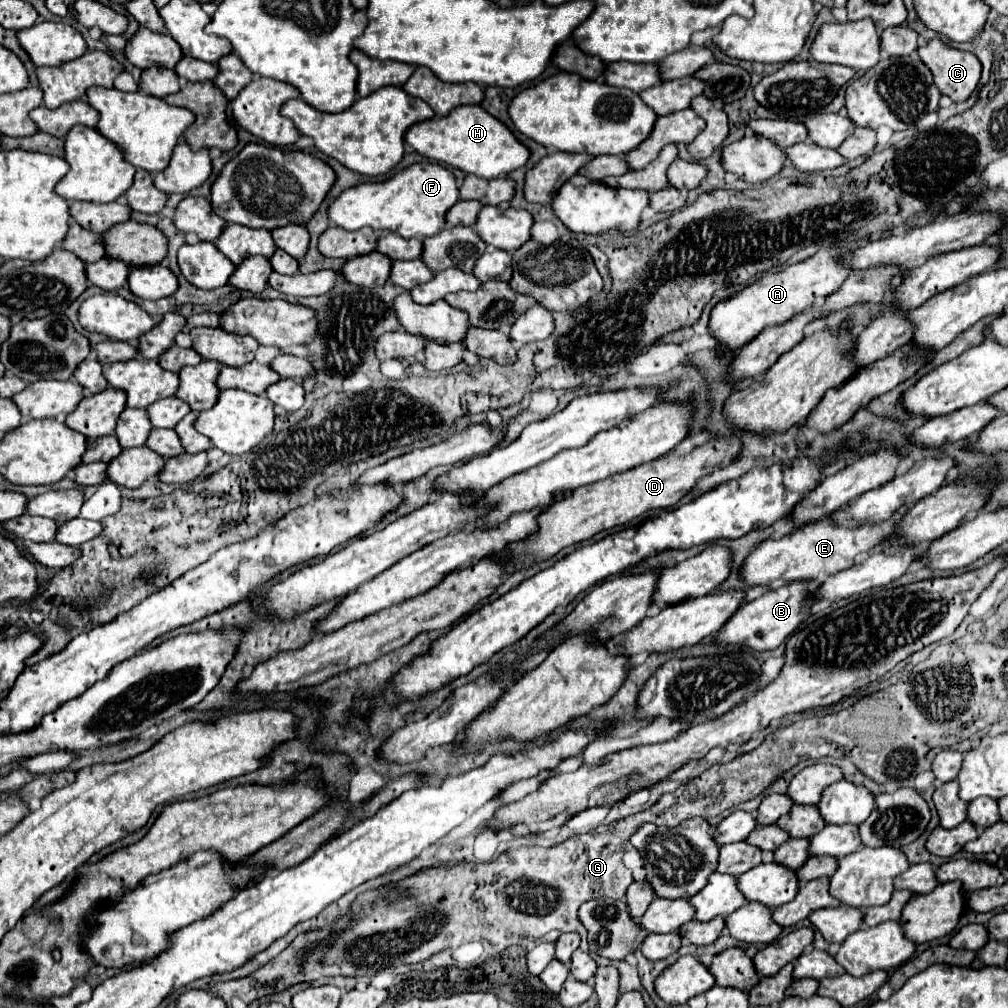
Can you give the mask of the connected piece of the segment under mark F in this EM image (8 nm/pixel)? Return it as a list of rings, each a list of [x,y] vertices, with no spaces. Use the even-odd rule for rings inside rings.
[[[419,162],[383,182],[363,182],[345,190],[329,204],[329,220],[345,230],[369,226],[373,230],[391,230],[403,238],[435,236],[445,228],[445,214],[459,200],[455,176],[437,162]]]

